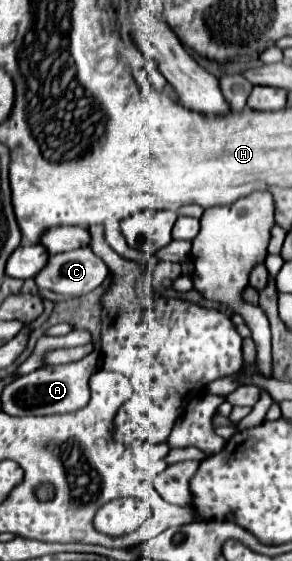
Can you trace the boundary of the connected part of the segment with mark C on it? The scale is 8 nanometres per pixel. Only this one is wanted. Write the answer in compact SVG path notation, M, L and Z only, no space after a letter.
M90 247L50 255L46 267L34 277L38 289L80 297L94 291L108 275L108 267Z

